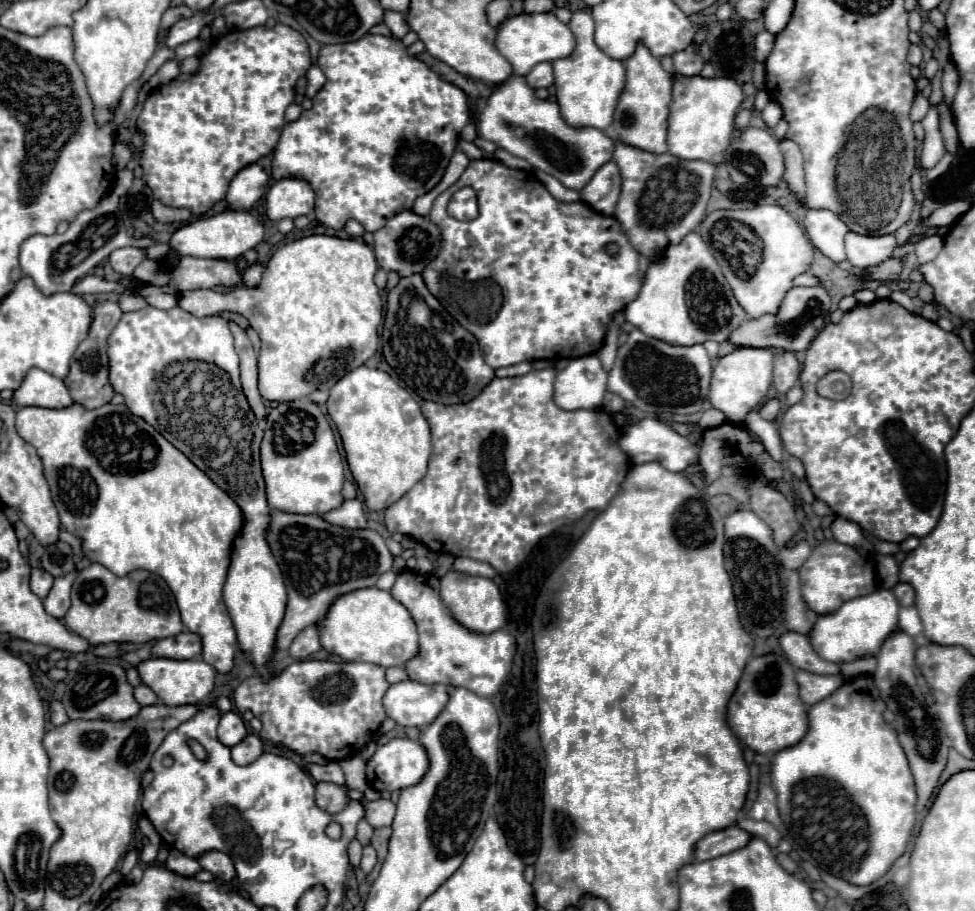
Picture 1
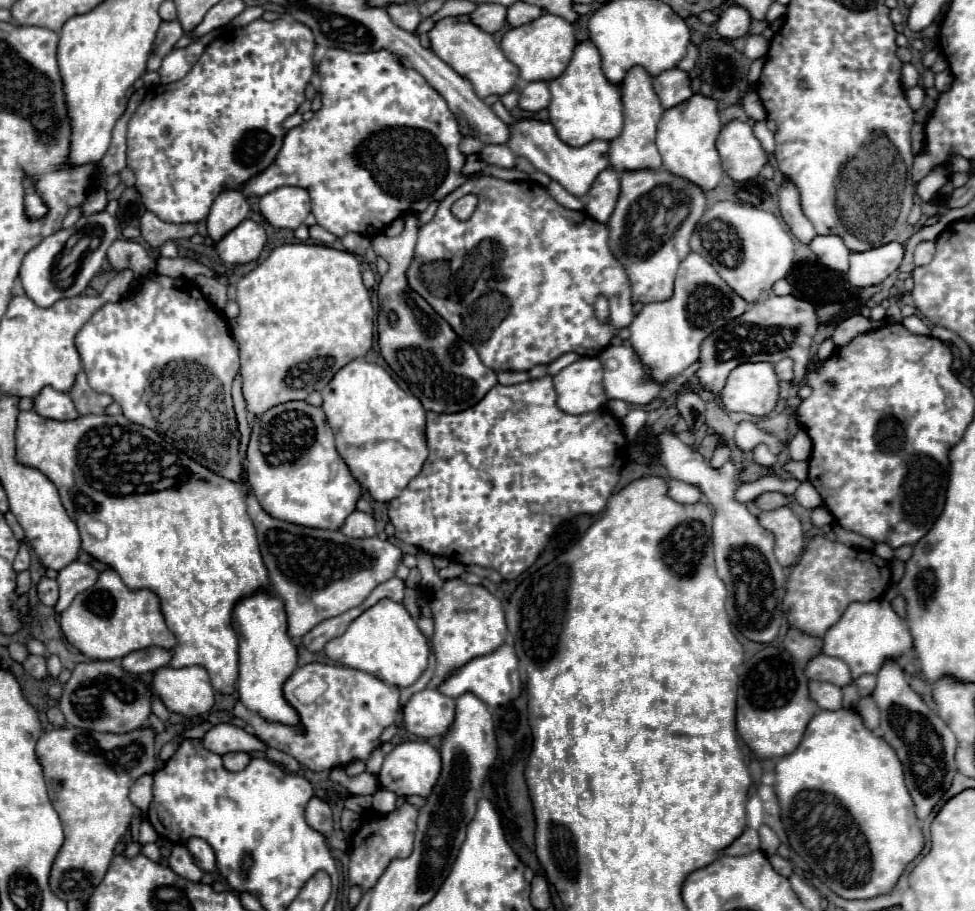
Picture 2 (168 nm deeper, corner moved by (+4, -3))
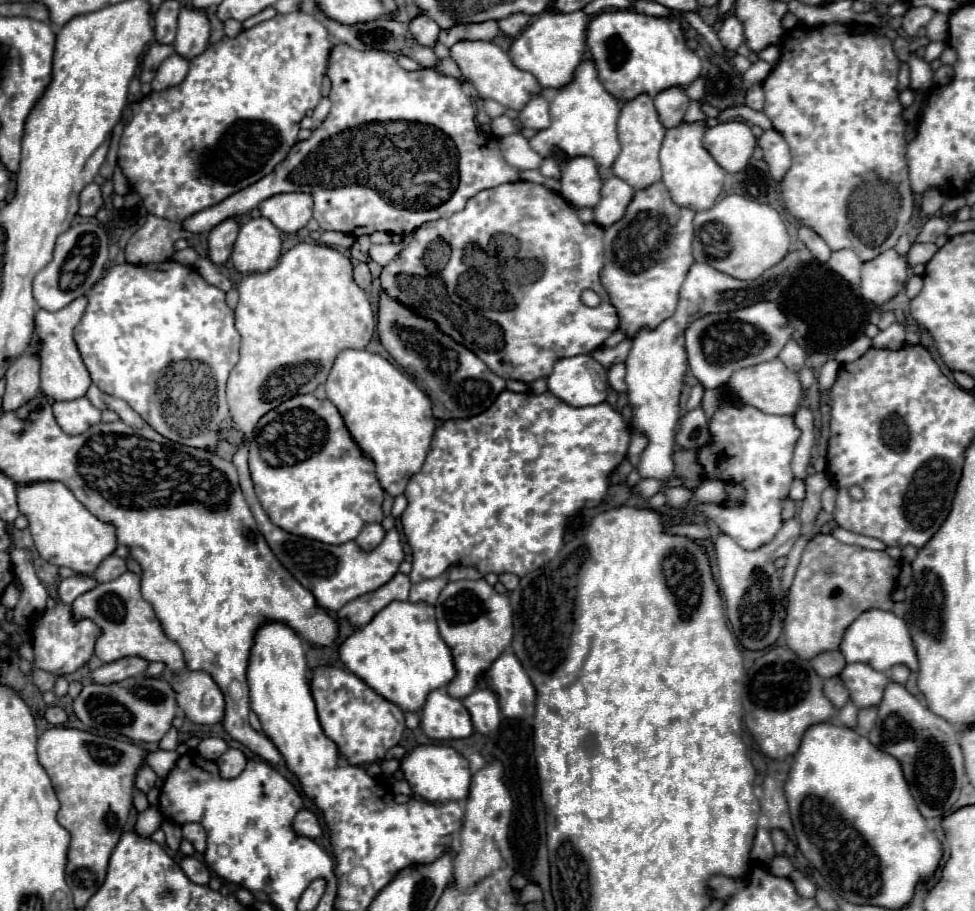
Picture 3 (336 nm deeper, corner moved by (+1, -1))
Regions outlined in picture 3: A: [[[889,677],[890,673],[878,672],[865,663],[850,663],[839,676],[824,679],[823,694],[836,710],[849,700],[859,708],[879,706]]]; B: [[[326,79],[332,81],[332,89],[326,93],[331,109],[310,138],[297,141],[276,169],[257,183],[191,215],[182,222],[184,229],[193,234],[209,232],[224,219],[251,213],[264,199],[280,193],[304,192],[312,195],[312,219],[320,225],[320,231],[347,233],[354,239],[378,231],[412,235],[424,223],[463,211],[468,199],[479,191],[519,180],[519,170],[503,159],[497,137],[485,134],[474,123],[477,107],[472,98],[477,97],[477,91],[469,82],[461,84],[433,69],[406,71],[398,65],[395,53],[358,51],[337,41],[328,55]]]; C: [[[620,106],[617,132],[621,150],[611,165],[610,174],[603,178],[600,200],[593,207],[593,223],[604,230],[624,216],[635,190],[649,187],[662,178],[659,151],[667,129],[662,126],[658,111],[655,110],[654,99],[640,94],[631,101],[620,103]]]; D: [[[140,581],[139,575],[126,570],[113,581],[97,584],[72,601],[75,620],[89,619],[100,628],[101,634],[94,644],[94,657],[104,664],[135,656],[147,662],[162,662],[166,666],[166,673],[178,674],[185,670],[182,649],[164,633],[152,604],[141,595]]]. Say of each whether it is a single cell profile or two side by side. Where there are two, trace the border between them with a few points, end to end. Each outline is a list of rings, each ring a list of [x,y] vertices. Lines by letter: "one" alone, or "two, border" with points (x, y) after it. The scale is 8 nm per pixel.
A: two, border (839, 675), (841, 682), (848, 691), (850, 699)
B: one
C: two, border (610, 174), (613, 173), (623, 178), (635, 189)
D: one

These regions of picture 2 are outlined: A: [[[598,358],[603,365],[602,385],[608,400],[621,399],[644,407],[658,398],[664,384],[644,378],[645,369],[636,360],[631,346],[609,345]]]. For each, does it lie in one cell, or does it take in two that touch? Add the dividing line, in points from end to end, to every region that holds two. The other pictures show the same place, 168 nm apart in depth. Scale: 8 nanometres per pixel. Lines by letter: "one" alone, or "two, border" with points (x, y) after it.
A: one

